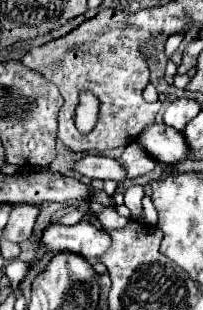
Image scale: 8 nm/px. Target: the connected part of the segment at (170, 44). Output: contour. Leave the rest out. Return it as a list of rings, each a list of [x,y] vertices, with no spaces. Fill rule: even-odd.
[[[182,29],[181,31],[179,31],[177,34],[175,34],[174,36],[171,36],[167,42],[166,42],[166,46],[164,49],[164,53],[165,55],[170,58],[171,55],[177,50],[177,48],[179,47],[179,45],[181,44],[184,35],[186,34],[187,29]]]

